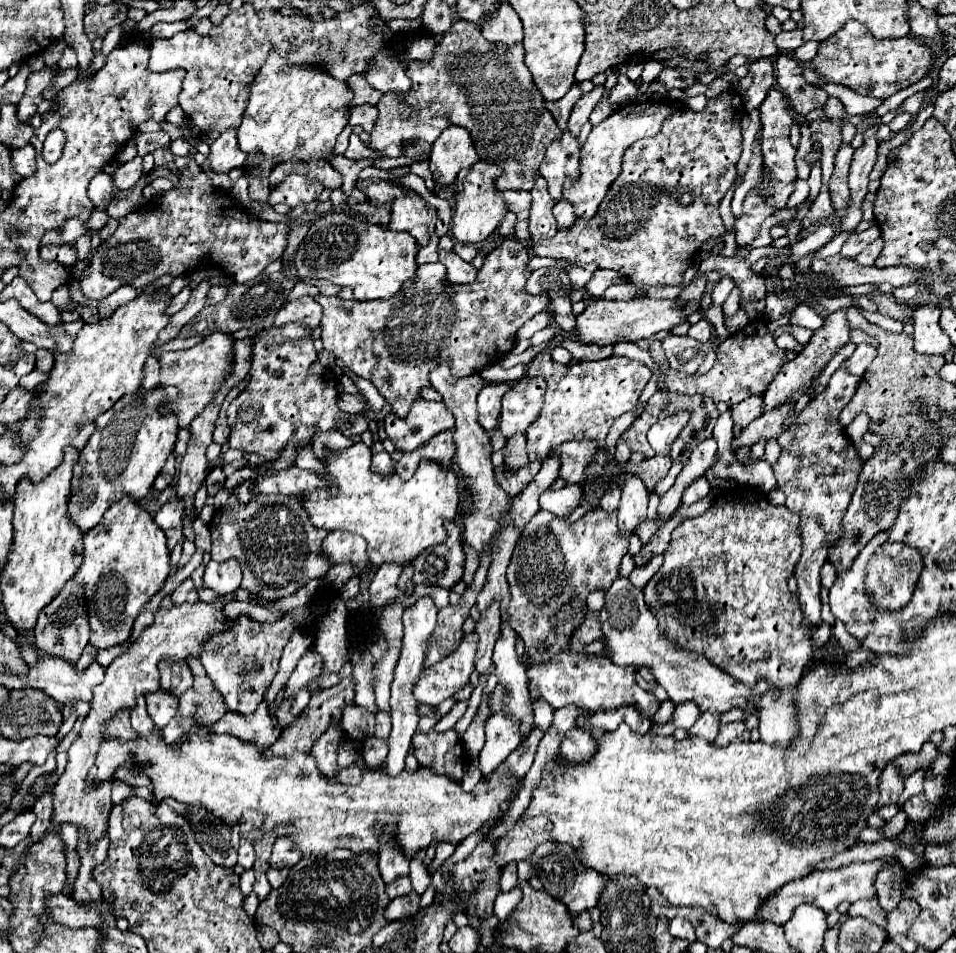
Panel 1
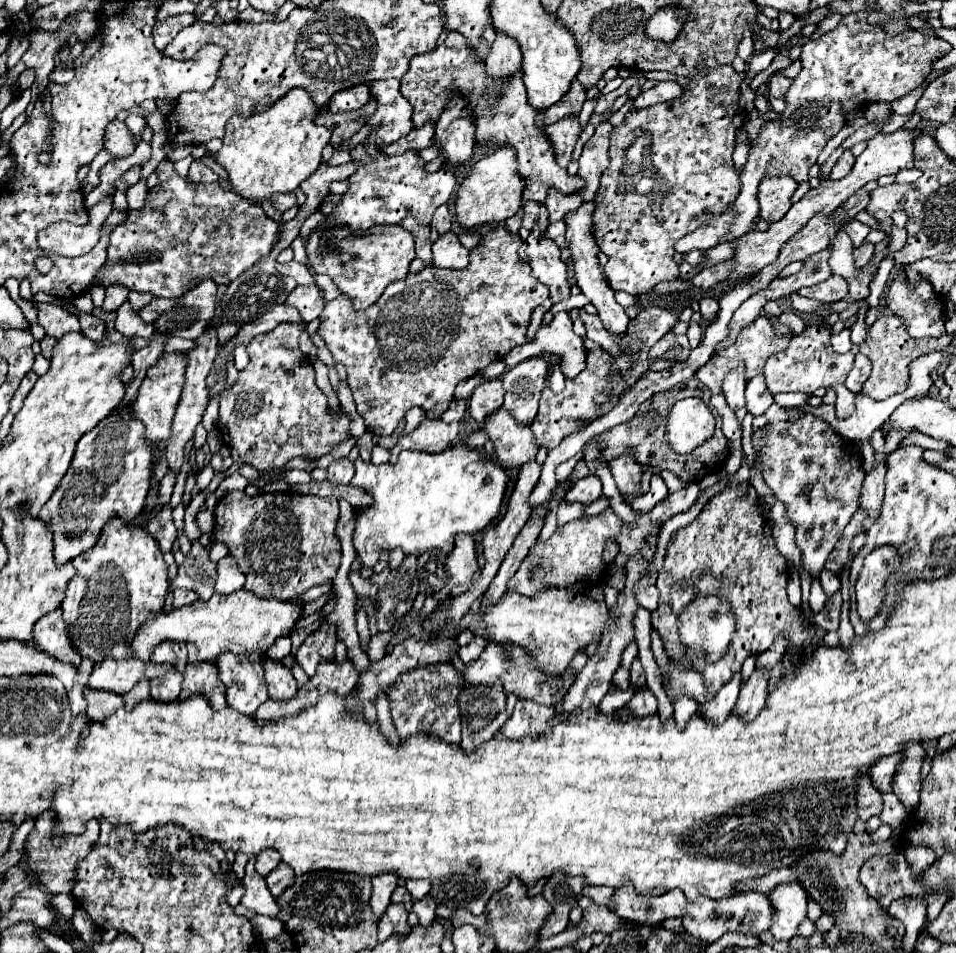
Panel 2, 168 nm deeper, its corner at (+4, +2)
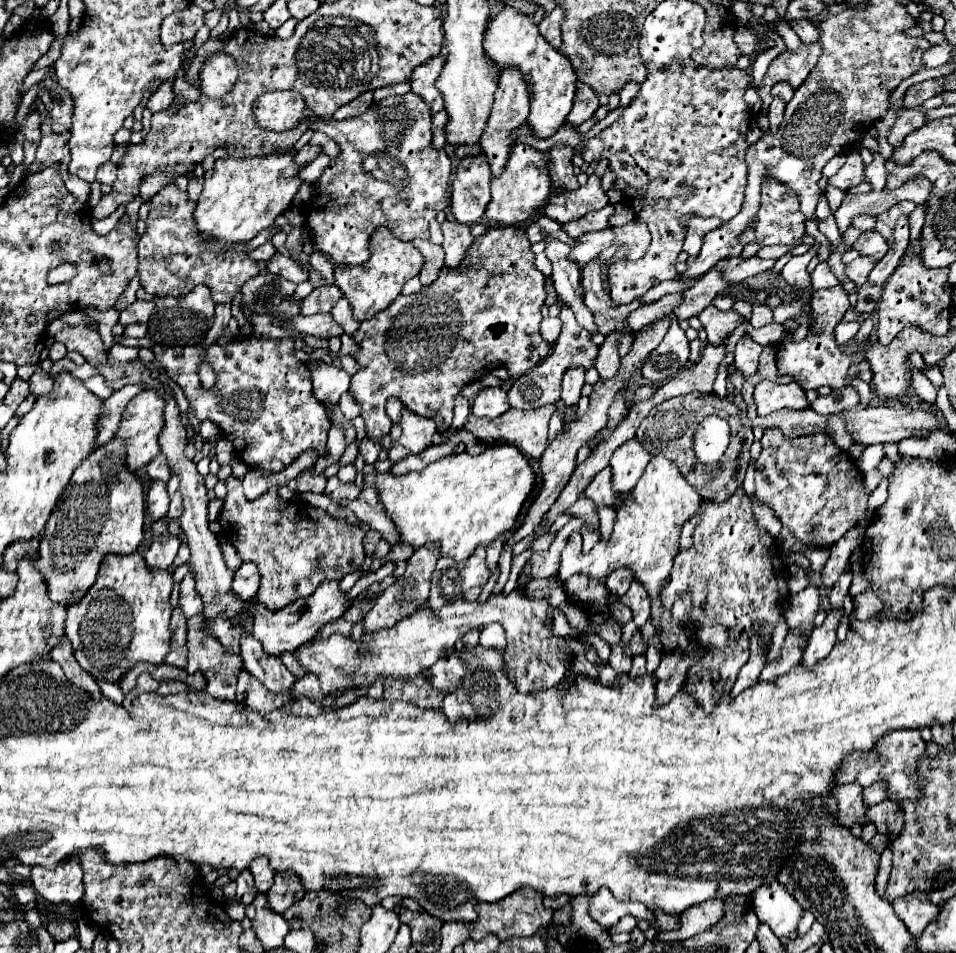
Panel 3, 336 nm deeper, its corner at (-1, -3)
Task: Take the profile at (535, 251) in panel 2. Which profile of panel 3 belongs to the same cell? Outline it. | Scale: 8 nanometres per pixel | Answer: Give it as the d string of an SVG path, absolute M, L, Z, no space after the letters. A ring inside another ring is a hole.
M560 300L560 320L562 320L562 334L560 334L560 340L556 342L552 354L548 358L544 358L536 368L532 368L530 372L526 372L524 376L516 378L512 388L508 390L508 400L510 400L510 406L512 408L518 408L518 410L532 410L532 408L540 408L540 406L546 406L546 404L554 404L560 400L560 382L562 382L562 374L564 370L572 368L572 366L582 366L582 368L590 368L594 366L594 358L598 354L598 346L592 344L590 340L590 334L578 326L576 318L574 318L574 312Z

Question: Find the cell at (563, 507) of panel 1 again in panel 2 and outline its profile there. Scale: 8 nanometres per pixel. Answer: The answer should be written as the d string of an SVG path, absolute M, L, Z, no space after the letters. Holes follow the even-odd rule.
M587 475L587 477L575 481L575 485L567 493L565 501L567 503L575 503L577 501L577 503L587 505L587 503L591 503L591 501L595 501L599 497L601 497L601 481L595 475Z

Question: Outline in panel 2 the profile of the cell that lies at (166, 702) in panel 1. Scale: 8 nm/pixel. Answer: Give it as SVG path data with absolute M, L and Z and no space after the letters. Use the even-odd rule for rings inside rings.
M169 671L167 675L151 679L151 699L161 703L175 701L181 691L181 681L183 681L183 675L179 671Z

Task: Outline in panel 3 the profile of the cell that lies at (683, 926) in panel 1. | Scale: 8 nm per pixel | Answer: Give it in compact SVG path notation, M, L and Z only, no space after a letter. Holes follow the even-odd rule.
M656 912L658 932L673 931L680 926L680 916L678 914L664 914L664 912Z

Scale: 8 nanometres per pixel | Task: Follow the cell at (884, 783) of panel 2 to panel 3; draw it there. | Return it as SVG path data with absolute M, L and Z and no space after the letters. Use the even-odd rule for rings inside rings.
M874 782L872 786L864 788L864 802L868 806L874 806L874 804L880 804L888 798L888 790L886 790L886 784L884 782Z

